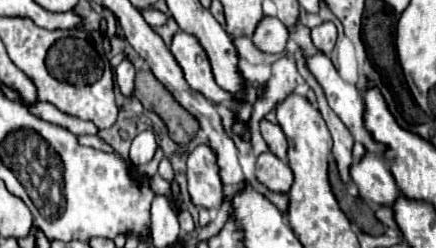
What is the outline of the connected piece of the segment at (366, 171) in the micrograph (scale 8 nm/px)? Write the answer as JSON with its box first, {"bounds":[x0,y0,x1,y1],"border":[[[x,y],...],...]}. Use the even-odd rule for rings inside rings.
{"bounds":[351,154,401,206],"border":[[[365,154],[365,158],[357,164],[353,164],[351,168],[351,178],[353,178],[353,184],[359,188],[359,196],[365,200],[365,202],[371,202],[375,206],[393,206],[397,202],[397,198],[401,196],[385,160],[379,156],[379,154]]]}

